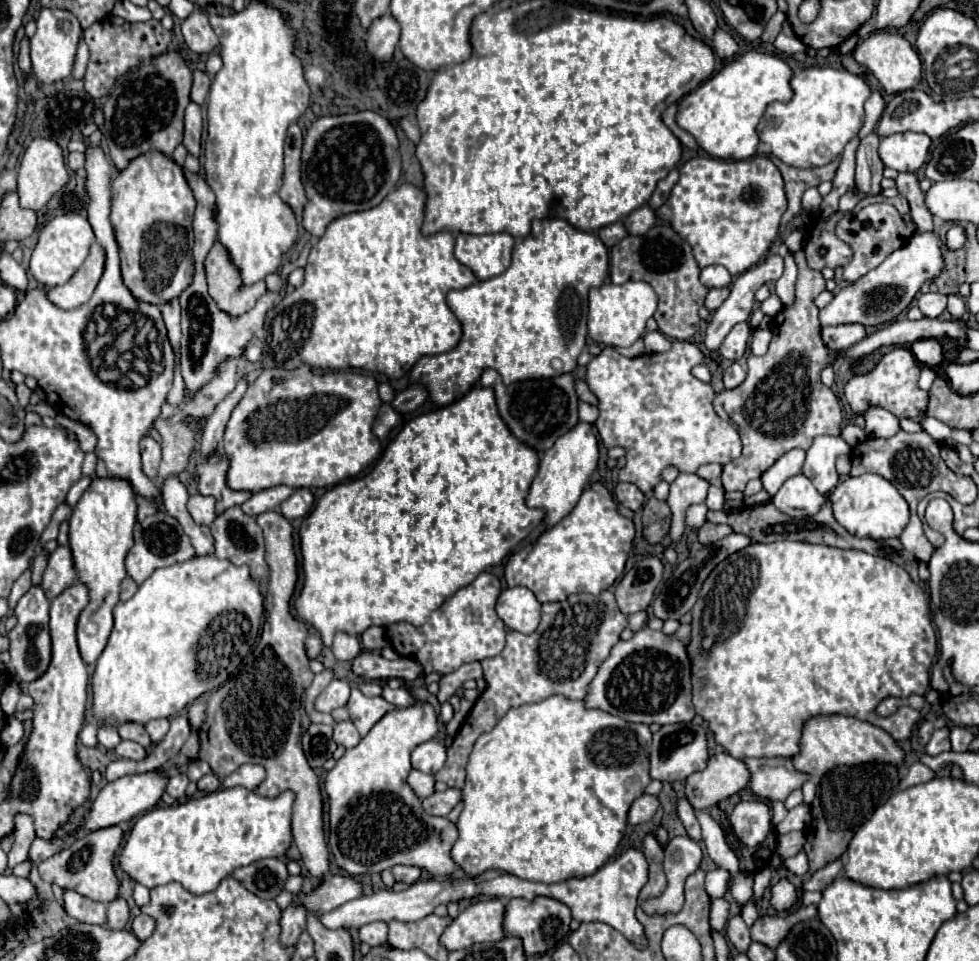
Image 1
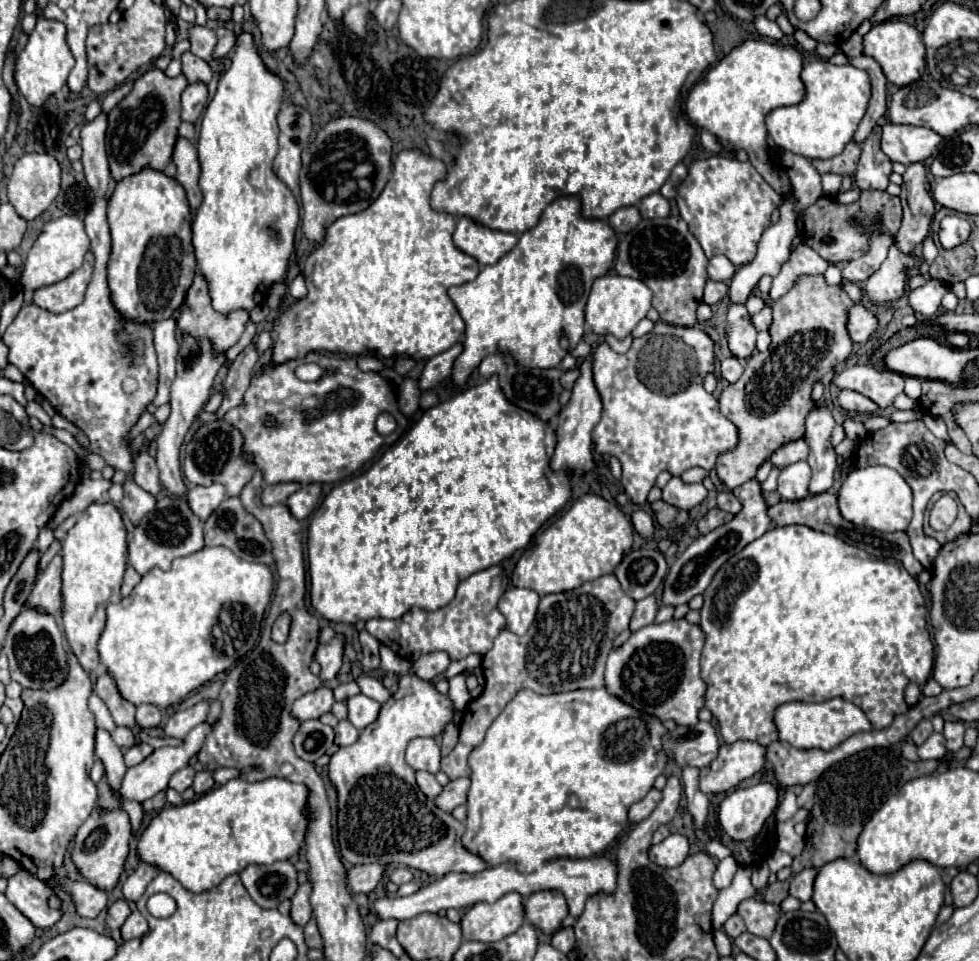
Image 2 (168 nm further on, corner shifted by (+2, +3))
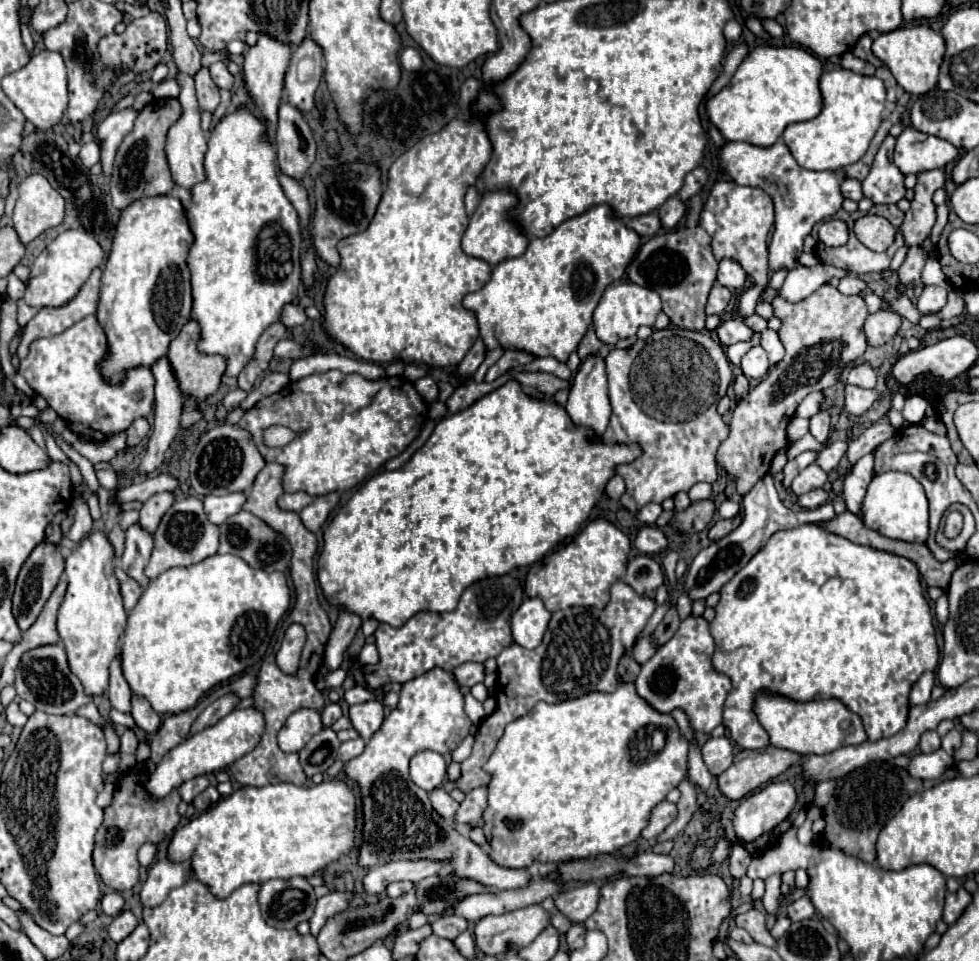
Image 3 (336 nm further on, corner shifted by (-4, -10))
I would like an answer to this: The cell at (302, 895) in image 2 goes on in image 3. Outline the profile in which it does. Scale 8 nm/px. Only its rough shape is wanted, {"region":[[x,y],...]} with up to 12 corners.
{"region":[[338,891],[320,897],[308,921],[310,933],[348,907],[350,895]]}

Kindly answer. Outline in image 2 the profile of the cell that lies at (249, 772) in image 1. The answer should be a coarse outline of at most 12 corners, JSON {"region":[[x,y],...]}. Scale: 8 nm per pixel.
{"region":[[236,768],[214,770],[216,784],[226,784],[238,778]]}

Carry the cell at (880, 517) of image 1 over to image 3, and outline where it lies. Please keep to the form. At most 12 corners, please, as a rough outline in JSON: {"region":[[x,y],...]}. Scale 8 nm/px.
{"region":[[908,473],[874,475],[862,523],[924,543],[928,499]]}

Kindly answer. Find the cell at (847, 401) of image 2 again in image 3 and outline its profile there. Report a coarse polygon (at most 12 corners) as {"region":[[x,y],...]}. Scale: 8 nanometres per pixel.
{"region":[[846,385],[844,409],[860,417],[878,399],[876,391]]}

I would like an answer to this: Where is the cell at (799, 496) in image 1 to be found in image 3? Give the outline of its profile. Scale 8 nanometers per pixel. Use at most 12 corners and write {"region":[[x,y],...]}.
{"region":[[812,463],[794,477],[792,493],[824,487],[826,473]]}

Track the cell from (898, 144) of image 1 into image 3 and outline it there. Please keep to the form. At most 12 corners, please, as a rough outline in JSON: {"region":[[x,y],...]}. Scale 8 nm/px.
{"region":[[912,127],[900,133],[894,163],[904,175],[942,169],[952,143]]}

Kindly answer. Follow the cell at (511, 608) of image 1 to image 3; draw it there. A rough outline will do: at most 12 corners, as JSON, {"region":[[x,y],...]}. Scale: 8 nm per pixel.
{"region":[[524,599],[512,615],[514,643],[540,645],[550,611],[540,599]]}

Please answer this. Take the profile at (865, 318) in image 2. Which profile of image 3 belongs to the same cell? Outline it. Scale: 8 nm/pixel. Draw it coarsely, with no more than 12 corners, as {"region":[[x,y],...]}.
{"region":[[868,315],[864,323],[870,347],[886,345],[900,329],[900,315]]}

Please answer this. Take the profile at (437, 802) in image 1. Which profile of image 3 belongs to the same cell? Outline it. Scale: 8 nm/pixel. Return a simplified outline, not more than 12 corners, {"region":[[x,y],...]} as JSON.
{"region":[[486,787],[466,793],[454,823],[476,823],[486,809]]}

